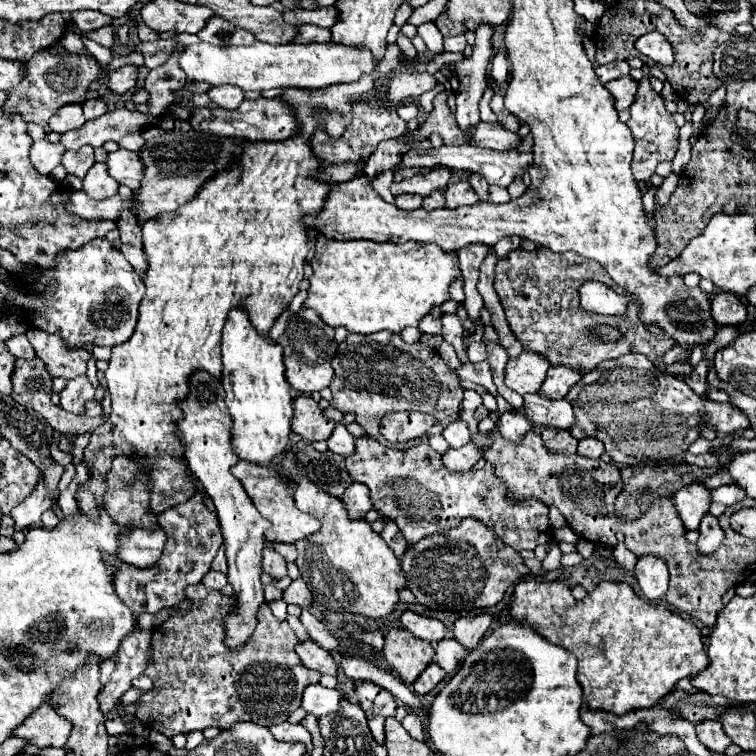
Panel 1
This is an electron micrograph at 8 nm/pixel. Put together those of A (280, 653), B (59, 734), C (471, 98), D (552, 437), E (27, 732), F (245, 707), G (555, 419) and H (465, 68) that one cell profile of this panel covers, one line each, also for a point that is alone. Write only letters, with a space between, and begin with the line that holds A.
A F
B E
C H
D
G

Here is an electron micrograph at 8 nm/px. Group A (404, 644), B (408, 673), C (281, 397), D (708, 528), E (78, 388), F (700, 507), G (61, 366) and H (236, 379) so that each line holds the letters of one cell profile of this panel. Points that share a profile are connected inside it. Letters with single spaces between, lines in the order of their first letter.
A B
C H
D
E
F
G

